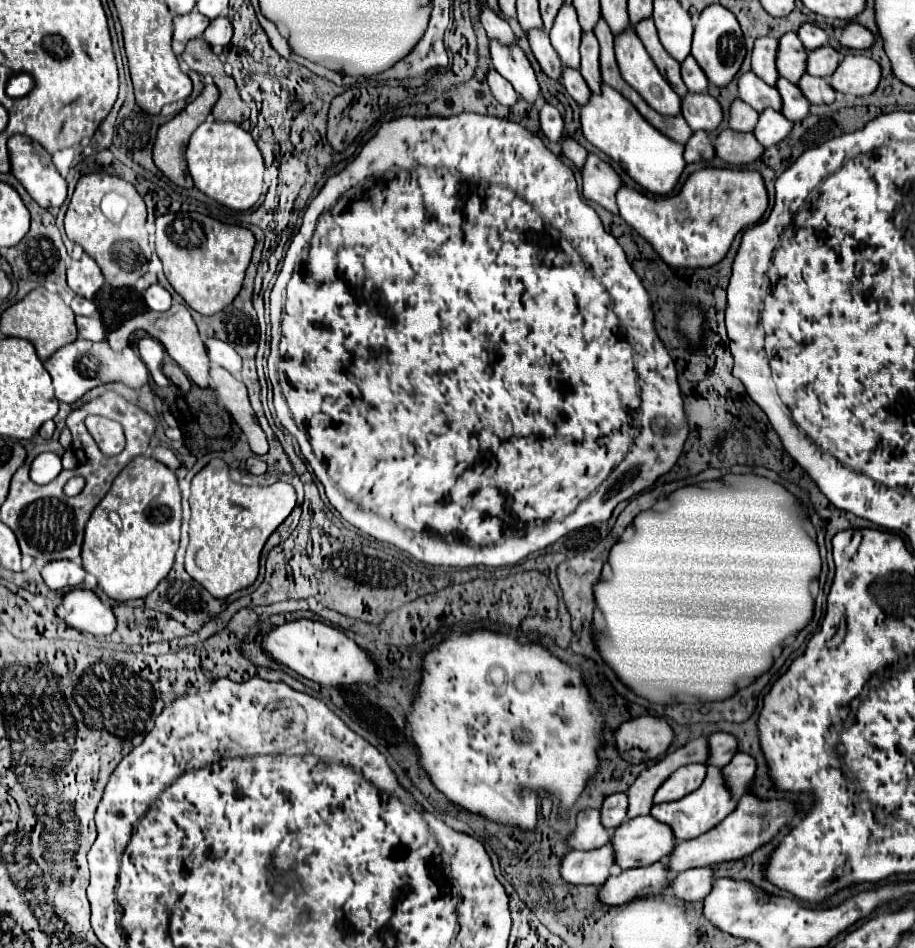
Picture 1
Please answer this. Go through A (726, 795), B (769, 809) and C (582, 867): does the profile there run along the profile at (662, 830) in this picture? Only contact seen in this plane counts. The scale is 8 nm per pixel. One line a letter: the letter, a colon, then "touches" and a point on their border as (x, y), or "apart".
A: touches (665, 824)
B: touches (671, 851)
C: touches (614, 853)

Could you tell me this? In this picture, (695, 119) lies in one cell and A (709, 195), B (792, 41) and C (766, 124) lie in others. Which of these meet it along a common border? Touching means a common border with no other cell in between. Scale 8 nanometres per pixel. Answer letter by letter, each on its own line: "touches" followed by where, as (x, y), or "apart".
A: apart
B: apart
C: apart

